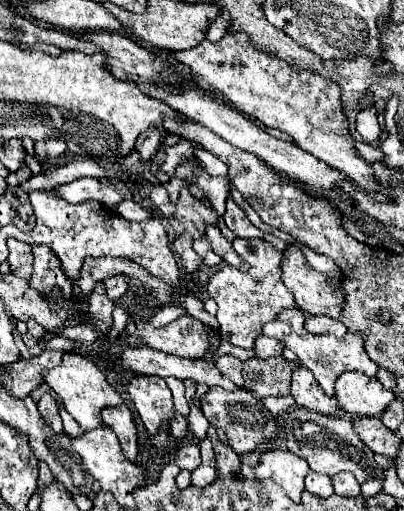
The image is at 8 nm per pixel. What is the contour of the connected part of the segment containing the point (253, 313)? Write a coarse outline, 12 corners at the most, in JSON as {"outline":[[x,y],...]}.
{"outline":[[263,239],[233,241],[249,271],[209,281],[221,339],[251,349],[277,311],[295,309],[283,253]]}

